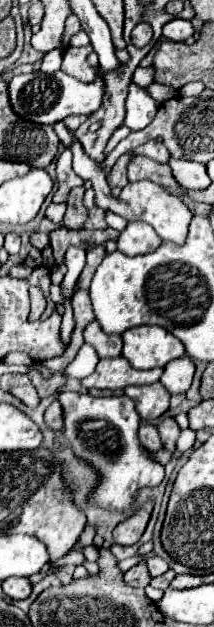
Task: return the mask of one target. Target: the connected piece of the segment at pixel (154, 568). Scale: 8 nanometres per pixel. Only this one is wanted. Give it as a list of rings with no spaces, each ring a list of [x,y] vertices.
[[[148,558],[146,566],[148,566],[148,572],[150,572],[152,578],[160,576],[160,574],[164,574],[168,570],[168,564],[162,558]]]

